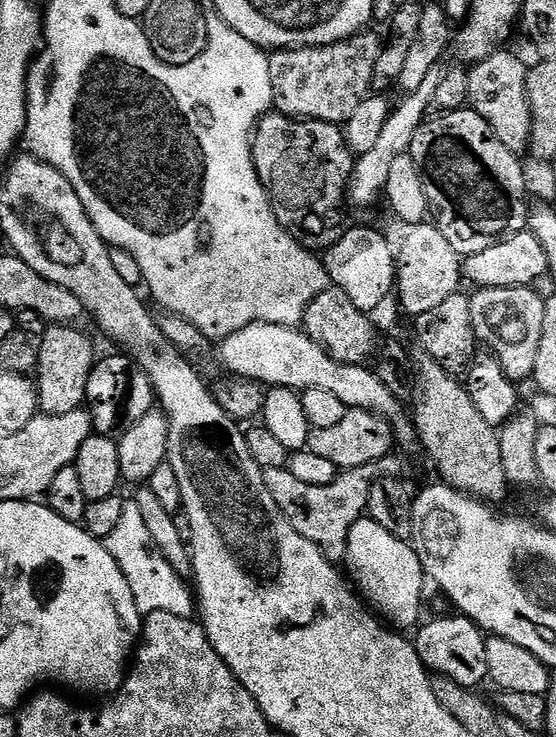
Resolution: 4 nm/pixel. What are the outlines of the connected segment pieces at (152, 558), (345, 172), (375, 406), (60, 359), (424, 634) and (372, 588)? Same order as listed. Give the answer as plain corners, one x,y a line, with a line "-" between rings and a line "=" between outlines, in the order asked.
134,502
125,503
122,518
114,534
110,534
106,541
108,553
122,570
130,590
134,594
134,602
144,616
155,612
162,614
178,614
191,617
194,612
194,596
186,585
185,577
180,576
166,562
162,550
154,546
154,538
150,538
150,530
146,530
146,522
142,518
142,510
=
277,110
269,111
267,116
263,116
257,122
252,134
252,161
256,167
256,173
258,178
262,182
262,186
268,192
268,198
272,202
272,209
274,214
278,218
278,222
281,226
292,235
296,241
303,246
303,248
309,250
319,249
320,244
320,231
323,230
324,224
332,224
340,216
340,211
344,208
344,196
349,195
350,181
352,179
352,172
356,169
356,160
354,159
354,153
351,148
348,147
348,138
345,129
338,124
331,124
330,122
322,122
321,120
306,120
306,119
292,119
288,116
284,116
283,113
=
259,320
257,324
223,337
218,347
220,364
231,375
254,380
261,386
295,388
299,393
306,390
326,390
337,396
350,410
362,408
394,422
394,432
399,439
400,436
404,440
413,439
414,428
409,417
407,420
400,416
401,401
379,380
371,367
368,369
364,364
338,363
322,345
311,340
307,332
299,327
=
52,326
40,337
40,364
35,370
38,408
45,416
70,414
85,403
87,380
98,361
92,340
76,326
=
451,614
452,616
440,616
437,620
421,623
414,636
414,643
418,650
418,658
422,658
424,667
429,673
437,676
445,676
454,682
458,682
463,688
475,689
476,684
485,683
488,680
488,667
486,666
486,636
473,620
467,620
465,616
=
362,518
354,522
350,530
347,564
351,583
381,621
396,630
415,629
421,623
420,603
424,600
426,577
422,562
409,541
394,538
394,534
378,526
378,522

